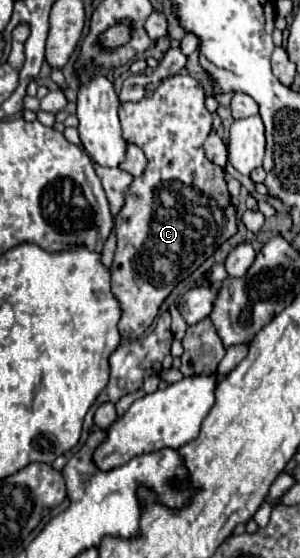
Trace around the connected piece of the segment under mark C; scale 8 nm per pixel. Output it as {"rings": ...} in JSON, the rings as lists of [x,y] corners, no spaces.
{"rings":[[[173,75],[169,79],[163,79],[153,95],[143,97],[137,103],[121,103],[119,119],[123,125],[123,139],[127,143],[139,145],[149,159],[145,173],[137,177],[129,187],[125,205],[117,217],[117,253],[111,265],[113,293],[123,309],[119,331],[123,341],[135,341],[155,321],[159,307],[177,287],[181,271],[187,271],[187,275],[191,275],[239,229],[237,209],[231,203],[225,169],[211,163],[203,151],[203,143],[211,131],[213,117],[205,107],[205,89],[191,75]]]}

